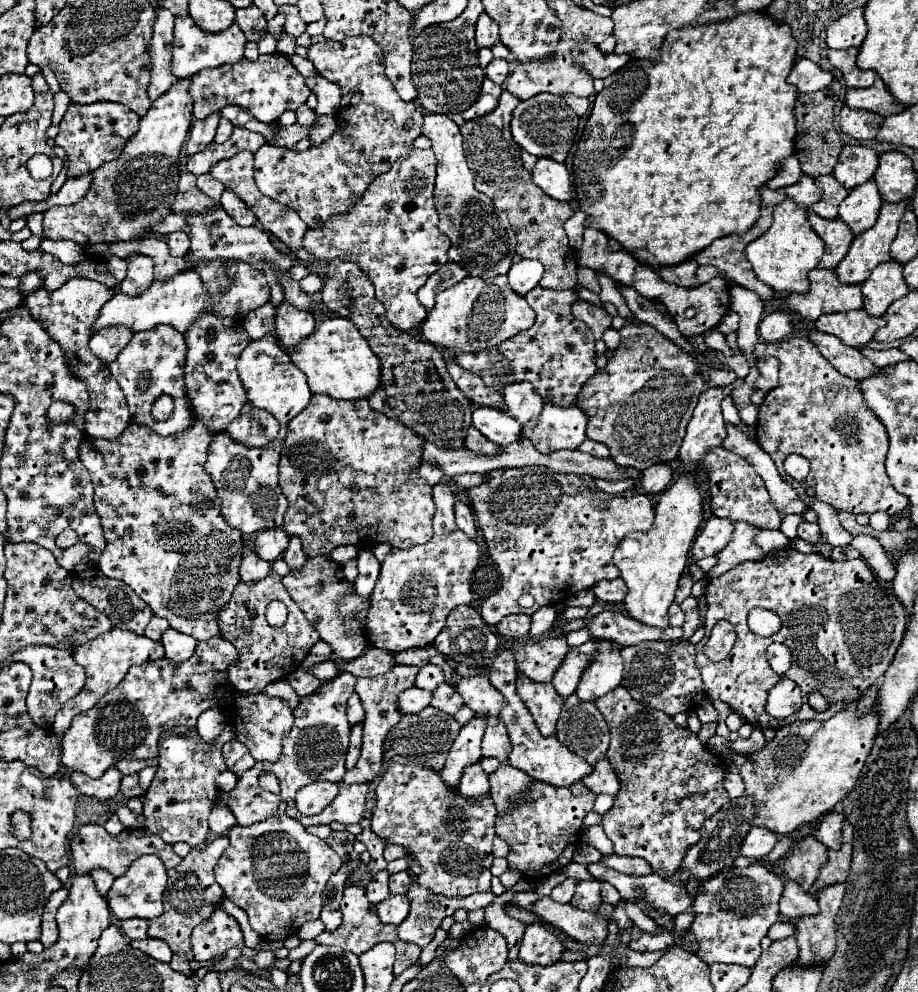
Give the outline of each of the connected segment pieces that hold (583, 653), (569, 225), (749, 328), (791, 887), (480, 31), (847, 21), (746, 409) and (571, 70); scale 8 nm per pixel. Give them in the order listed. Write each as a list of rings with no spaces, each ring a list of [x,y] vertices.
[[[590,639],[588,643],[568,651],[568,655],[564,657],[562,665],[558,667],[558,671],[554,673],[554,679],[552,679],[552,685],[556,687],[560,697],[568,697],[576,691],[582,671],[588,667],[590,657],[596,655],[596,647],[598,647],[598,643],[594,639]]]
[[[576,211],[576,213],[564,223],[566,235],[568,235],[570,245],[572,245],[574,249],[580,249],[580,245],[582,245],[582,233],[584,233],[582,223],[584,223],[584,215],[582,215],[582,211]]]
[[[740,285],[730,287],[730,309],[740,315],[740,329],[738,329],[738,347],[744,351],[744,357],[750,363],[750,375],[744,379],[744,387],[750,387],[750,393],[754,393],[754,383],[758,379],[756,359],[752,357],[754,343],[758,341],[758,323],[762,319],[764,303],[762,299]]]
[[[780,875],[782,881],[786,883],[786,891],[782,895],[782,903],[780,903],[780,913],[786,915],[788,919],[800,919],[806,915],[818,915],[818,901],[806,893],[798,883],[790,881],[786,875]]]
[[[482,13],[476,23],[476,45],[482,49],[482,47],[492,47],[498,41],[500,41],[498,39],[498,25],[486,13]]]
[[[852,9],[826,29],[826,45],[830,49],[860,47],[866,37],[866,21],[862,9]]]
[[[750,403],[748,405],[735,405],[743,422],[755,425],[758,420],[759,407]]]
[[[562,39],[566,45],[558,45],[558,55],[554,57],[554,63],[518,63],[516,69],[512,71],[510,79],[506,81],[506,89],[516,95],[518,99],[530,99],[538,93],[554,93],[554,95],[564,95],[564,93],[574,93],[578,97],[590,97],[594,93],[594,87],[592,87],[592,79],[590,79],[590,73],[576,65],[572,61],[572,51],[576,47],[576,41],[574,39]]]

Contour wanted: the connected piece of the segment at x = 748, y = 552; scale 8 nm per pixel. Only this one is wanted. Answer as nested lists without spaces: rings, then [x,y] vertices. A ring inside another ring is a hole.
[[[736,523],[730,543],[724,547],[722,553],[716,555],[718,563],[712,571],[704,575],[704,579],[716,579],[718,575],[730,571],[744,561],[760,561],[762,557],[766,557],[766,553],[754,543],[756,533],[758,531],[754,531],[754,527],[746,527],[746,523]]]

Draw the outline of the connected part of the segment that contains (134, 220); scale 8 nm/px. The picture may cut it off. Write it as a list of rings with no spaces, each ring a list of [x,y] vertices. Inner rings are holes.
[[[190,77],[178,79],[166,95],[156,99],[150,111],[140,117],[140,131],[130,145],[124,147],[118,161],[104,163],[92,173],[94,183],[82,201],[44,211],[44,237],[52,241],[68,239],[80,245],[148,237],[146,225],[168,215],[170,203],[174,201],[180,177],[178,155],[192,125],[192,105]]]

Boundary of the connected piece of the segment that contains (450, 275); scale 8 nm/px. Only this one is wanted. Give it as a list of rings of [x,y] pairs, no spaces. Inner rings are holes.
[[[448,261],[444,263],[444,267],[440,267],[430,279],[428,283],[418,291],[418,299],[420,303],[426,307],[426,311],[430,311],[434,307],[434,297],[438,293],[442,293],[444,289],[456,285],[458,281],[462,281],[466,277],[466,271],[462,267],[458,267],[456,263]]]

